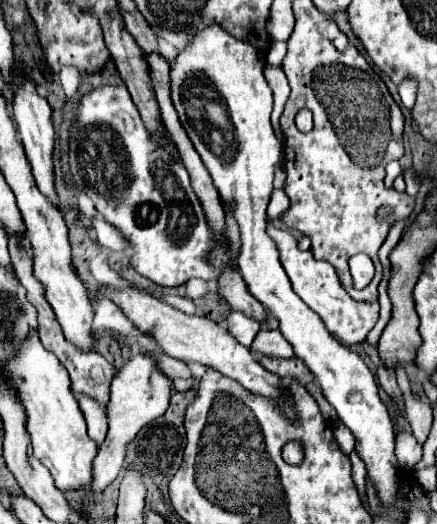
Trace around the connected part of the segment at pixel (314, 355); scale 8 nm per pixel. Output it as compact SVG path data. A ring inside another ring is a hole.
M210 24L196 32L188 46L178 50L176 58L170 62L172 104L180 116L184 130L188 132L188 138L200 154L206 170L210 172L222 200L234 208L234 218L240 226L242 240L242 250L236 262L238 272L242 274L248 286L248 292L280 320L278 328L284 334L284 338L294 346L294 354L306 362L306 366L316 376L316 382L320 384L326 400L336 408L338 418L352 430L356 438L356 450L366 464L368 476L372 478L372 484L376 484L376 492L380 494L382 504L390 508L396 500L396 476L400 464L394 456L396 432L386 406L380 402L376 378L362 362L362 358L356 352L342 346L338 340L334 340L334 336L324 328L320 316L316 316L302 300L298 300L298 296L292 292L286 280L288 276L284 276L284 268L280 268L276 246L266 234L266 206L274 188L274 168L282 158L282 142L276 138L270 124L272 90L264 76L264 64L266 54L260 48L234 38L224 28L220 28L220 24ZM194 74L204 74L206 80L222 96L228 120L232 124L232 140L228 142L228 148L232 146L232 150L224 150L222 154L212 152L204 138L190 126L188 118L182 118L188 116L182 84L186 82L186 78Z

